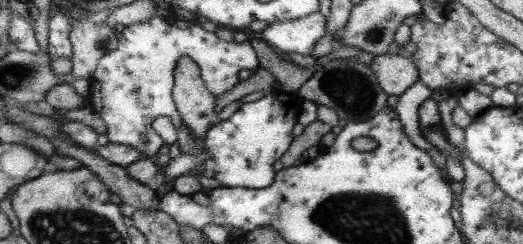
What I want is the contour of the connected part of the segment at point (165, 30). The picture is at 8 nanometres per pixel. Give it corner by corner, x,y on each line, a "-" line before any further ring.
155,16
149,18
147,22
127,25
121,31
117,48
109,51
105,56
101,56
98,60
95,72
91,77
91,92
86,98
87,106
99,114
99,118
105,122
106,135
111,142
127,144
137,148
143,158
156,159
164,140
151,127
153,120
157,116
167,116
170,117
176,130
179,130
179,126
182,125
182,118
172,98
172,88
174,87
175,66
177,66
179,58
185,56
197,64
207,90
215,98
239,84
240,70
256,70
259,67
257,53
249,40
243,42
236,42
233,39
231,41
223,40
217,33
205,30
197,22

